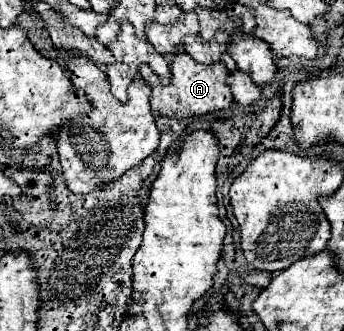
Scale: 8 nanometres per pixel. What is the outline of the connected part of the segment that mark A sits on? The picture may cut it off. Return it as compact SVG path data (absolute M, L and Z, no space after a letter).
M187 53L175 55L171 63L171 81L169 85L163 85L155 71L149 65L141 65L141 77L149 81L151 85L151 109L159 115L177 115L177 117L193 117L193 115L205 115L219 109L229 109L233 103L233 95L229 91L229 85L225 83L229 71L223 61L203 65L191 59Z

